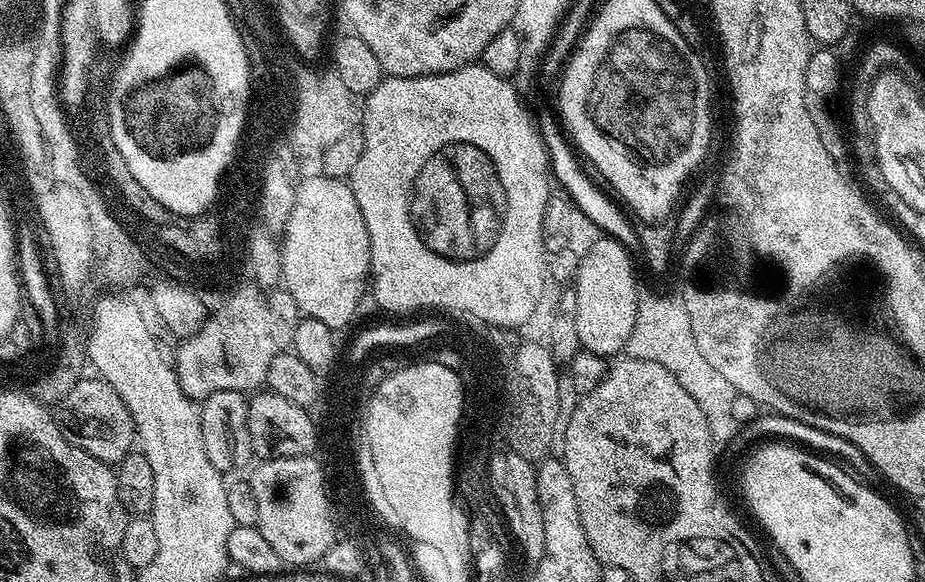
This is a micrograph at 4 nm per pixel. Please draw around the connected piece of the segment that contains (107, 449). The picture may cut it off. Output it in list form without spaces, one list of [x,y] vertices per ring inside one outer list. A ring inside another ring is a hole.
[[[81,378],[65,396],[59,397],[57,408],[54,408],[56,424],[62,430],[62,438],[73,447],[86,450],[103,464],[119,465],[128,453],[133,451],[136,440],[136,427],[132,421],[130,410],[122,398],[99,378]]]

